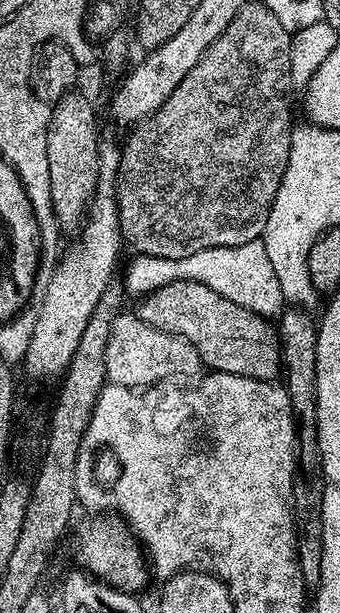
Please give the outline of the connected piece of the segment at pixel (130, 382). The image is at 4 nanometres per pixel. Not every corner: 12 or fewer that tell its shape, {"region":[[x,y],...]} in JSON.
{"region":[[119,314],[104,364],[130,390],[190,380],[202,357],[181,334]]}

